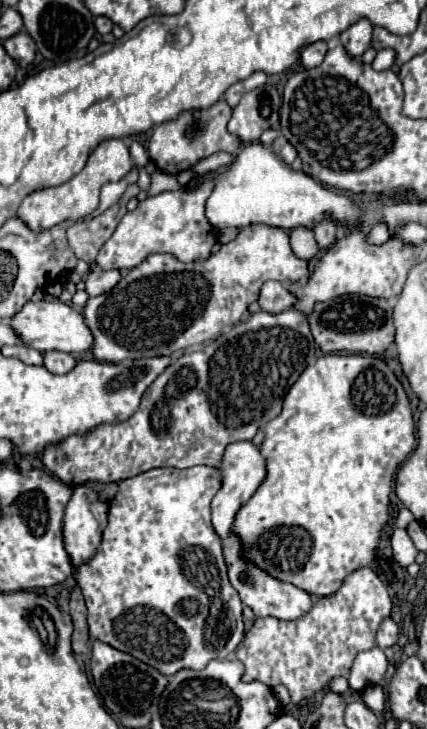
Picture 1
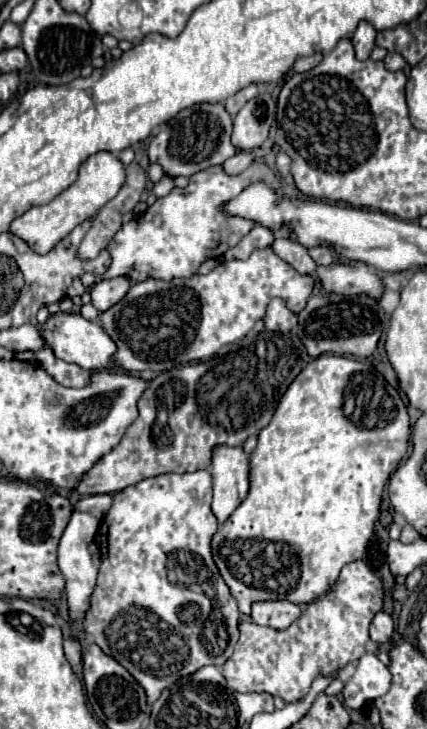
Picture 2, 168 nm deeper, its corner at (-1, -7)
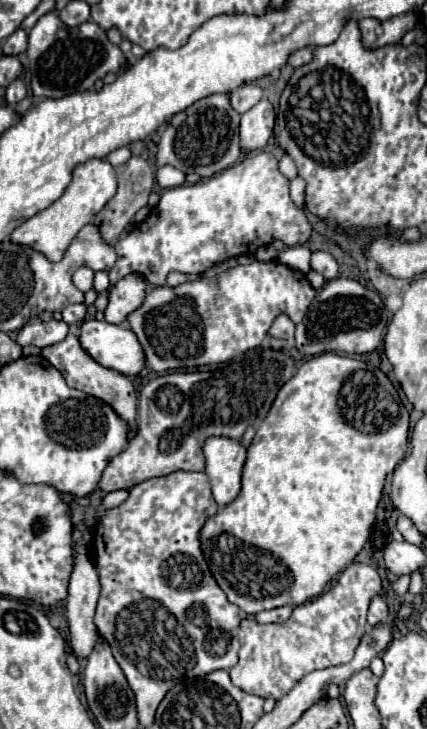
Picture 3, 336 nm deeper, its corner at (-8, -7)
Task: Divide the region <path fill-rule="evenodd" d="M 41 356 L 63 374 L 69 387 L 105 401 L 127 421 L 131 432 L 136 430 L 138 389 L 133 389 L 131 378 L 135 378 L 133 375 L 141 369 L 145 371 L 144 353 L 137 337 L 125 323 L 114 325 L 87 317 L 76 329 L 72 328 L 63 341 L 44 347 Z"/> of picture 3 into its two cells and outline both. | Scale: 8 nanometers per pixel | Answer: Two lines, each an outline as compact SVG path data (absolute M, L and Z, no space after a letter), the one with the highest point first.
M92 317L88 318L77 326L78 342L87 351L93 360L102 367L106 367L117 373L122 373L125 376L135 378L141 369L145 371L144 353L139 344L137 337L131 329L124 324L114 325L107 321L97 320Z
M72 328L63 341L54 343L54 345L49 345L49 347L44 347L41 351L41 356L47 359L57 371L63 374L69 387L80 389L80 391L84 391L87 395L93 395L93 397L105 401L105 403L111 405L111 407L115 409L117 415L127 421L131 432L136 430L138 389L136 388L136 391L133 389L133 385L131 385L133 379L96 363L79 344L77 329Z

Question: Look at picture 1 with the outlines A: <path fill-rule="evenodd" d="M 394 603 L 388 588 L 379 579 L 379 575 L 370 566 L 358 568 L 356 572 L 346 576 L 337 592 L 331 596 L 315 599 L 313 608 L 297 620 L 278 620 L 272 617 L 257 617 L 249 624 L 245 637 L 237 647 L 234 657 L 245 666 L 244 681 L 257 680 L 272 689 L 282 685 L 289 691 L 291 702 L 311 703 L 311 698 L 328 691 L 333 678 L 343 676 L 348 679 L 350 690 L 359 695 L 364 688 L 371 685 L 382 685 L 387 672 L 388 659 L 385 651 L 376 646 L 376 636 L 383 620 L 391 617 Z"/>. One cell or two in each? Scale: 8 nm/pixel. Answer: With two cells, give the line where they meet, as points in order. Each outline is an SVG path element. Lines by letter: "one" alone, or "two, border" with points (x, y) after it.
A: two, border (375, 645), (362, 650), (354, 658), (349, 668), (348, 678)

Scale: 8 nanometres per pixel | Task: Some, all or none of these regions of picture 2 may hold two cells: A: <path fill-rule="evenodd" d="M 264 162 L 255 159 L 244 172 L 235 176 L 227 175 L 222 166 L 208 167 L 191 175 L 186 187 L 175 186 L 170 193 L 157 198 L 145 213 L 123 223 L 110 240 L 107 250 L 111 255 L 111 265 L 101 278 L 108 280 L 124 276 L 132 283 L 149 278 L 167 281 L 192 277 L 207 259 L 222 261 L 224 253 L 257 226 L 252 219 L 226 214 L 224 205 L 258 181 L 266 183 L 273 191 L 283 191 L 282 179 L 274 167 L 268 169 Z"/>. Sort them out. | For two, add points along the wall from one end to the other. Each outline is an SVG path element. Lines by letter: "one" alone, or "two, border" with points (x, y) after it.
A: one

